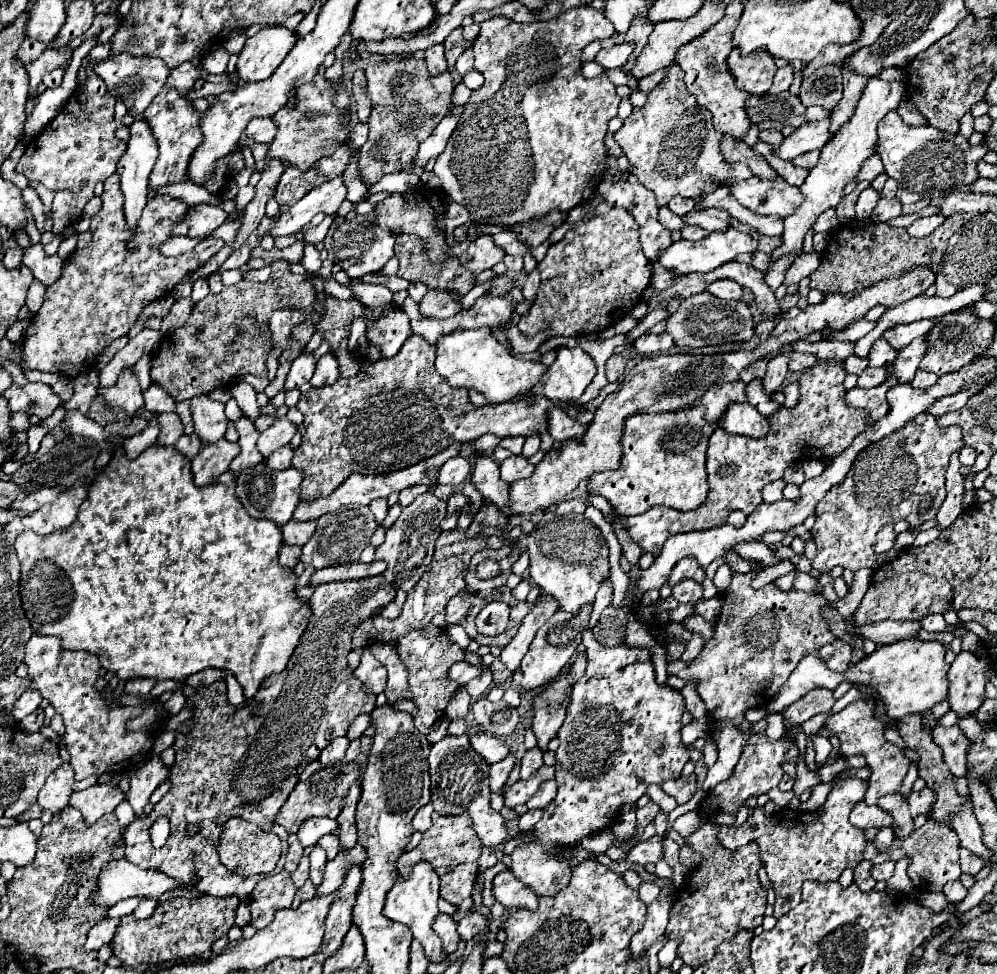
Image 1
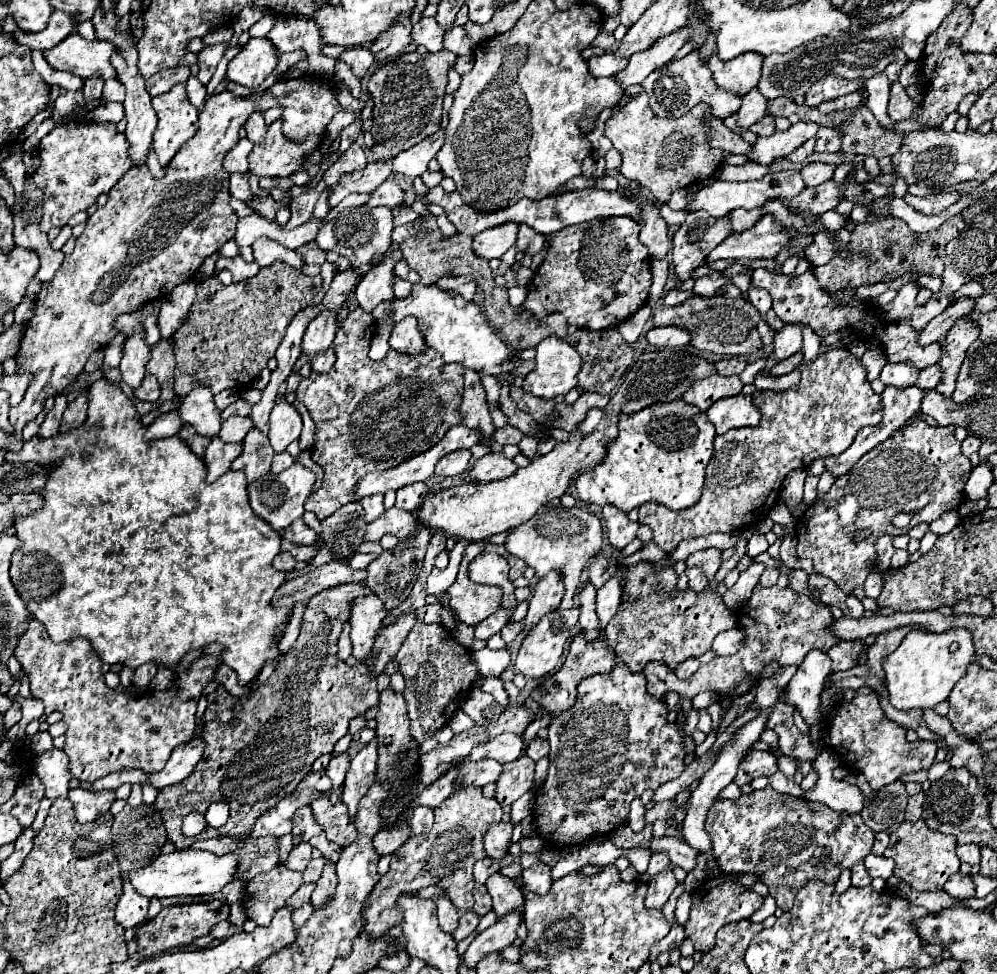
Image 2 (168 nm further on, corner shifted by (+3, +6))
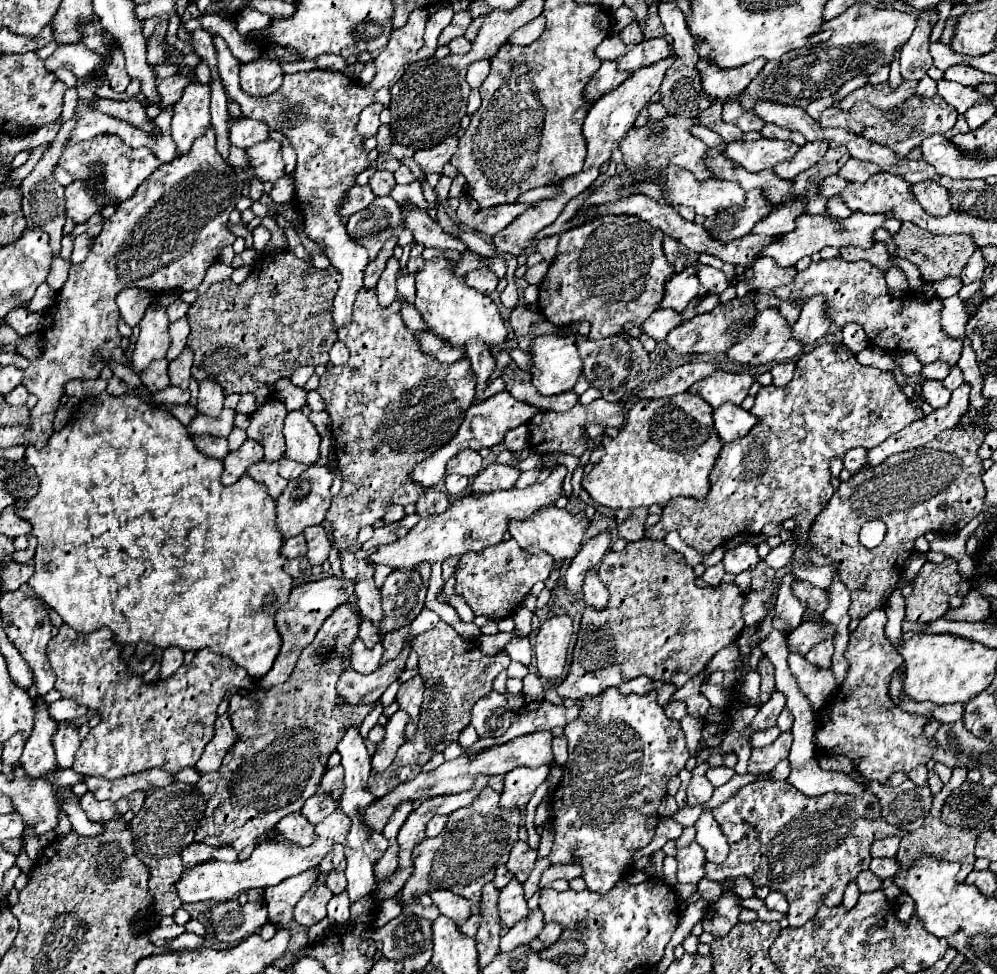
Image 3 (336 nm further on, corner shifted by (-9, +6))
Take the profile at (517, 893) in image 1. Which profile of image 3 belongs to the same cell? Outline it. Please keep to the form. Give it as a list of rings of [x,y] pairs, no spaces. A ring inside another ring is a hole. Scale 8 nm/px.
[[[512,879],[498,897],[498,911],[500,911],[500,925],[502,927],[512,927],[516,921],[520,921],[524,915],[530,913],[526,899],[524,899],[524,889],[522,885]]]

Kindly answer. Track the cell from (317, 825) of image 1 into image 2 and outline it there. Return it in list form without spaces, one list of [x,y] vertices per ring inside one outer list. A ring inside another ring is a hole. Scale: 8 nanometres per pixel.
[[[308,805],[306,807],[300,807],[296,811],[294,827],[292,827],[292,841],[294,841],[294,845],[298,845],[302,841],[310,841],[318,833],[322,833],[322,827],[314,821],[312,809]]]

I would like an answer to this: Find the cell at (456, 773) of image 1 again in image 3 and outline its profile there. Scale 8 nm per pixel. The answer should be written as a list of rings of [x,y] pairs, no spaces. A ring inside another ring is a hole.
[[[516,841],[506,867],[508,867],[508,871],[514,873],[514,877],[520,883],[524,883],[528,879],[528,875],[532,873],[532,869],[534,869],[534,861],[536,861],[536,851],[528,843]]]

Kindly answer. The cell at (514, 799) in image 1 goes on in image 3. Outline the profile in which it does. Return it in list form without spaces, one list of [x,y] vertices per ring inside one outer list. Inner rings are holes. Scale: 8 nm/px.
[[[542,765],[538,769],[528,769],[528,767],[512,769],[510,773],[504,775],[504,791],[500,805],[506,809],[526,807],[536,787],[548,777],[548,773],[550,773],[548,765]]]

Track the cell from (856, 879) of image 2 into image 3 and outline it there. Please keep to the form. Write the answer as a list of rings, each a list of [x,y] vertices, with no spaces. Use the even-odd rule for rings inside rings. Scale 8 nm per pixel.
[[[862,871],[858,877],[856,877],[856,885],[860,889],[860,893],[872,893],[872,891],[878,891],[882,881],[872,873],[872,871]]]

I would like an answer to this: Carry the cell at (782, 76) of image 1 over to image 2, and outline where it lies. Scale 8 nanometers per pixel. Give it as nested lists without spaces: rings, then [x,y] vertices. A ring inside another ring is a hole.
[[[752,89],[750,93],[746,93],[744,105],[740,107],[740,113],[738,113],[738,125],[748,129],[754,121],[760,121],[766,115],[768,103],[770,101],[758,89]]]

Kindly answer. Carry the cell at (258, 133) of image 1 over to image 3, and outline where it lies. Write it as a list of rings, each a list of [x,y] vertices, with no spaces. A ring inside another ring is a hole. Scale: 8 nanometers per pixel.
[[[240,117],[230,127],[230,143],[240,149],[248,149],[264,139],[268,139],[268,125],[264,121]]]

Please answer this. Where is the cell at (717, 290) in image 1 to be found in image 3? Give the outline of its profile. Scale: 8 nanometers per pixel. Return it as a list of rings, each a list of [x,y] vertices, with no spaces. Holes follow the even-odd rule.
[[[698,265],[696,275],[700,277],[700,283],[708,289],[708,293],[720,295],[728,287],[728,279],[724,277],[724,273],[720,269],[714,269],[708,265]]]

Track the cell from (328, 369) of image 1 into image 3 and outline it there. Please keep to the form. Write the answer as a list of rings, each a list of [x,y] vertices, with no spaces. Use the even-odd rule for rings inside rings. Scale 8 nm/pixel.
[[[336,341],[330,349],[330,363],[332,365],[344,365],[348,361],[348,357],[350,357],[348,347],[342,341]]]

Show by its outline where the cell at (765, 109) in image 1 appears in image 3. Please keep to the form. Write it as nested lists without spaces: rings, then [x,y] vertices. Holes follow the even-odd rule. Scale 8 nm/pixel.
[[[912,95],[908,101],[904,101],[902,105],[902,115],[888,115],[882,109],[876,109],[872,103],[868,101],[860,101],[856,103],[850,111],[842,111],[840,107],[830,107],[822,113],[820,117],[820,125],[826,127],[842,127],[846,131],[852,131],[856,135],[862,135],[874,143],[886,145],[890,147],[898,157],[906,157],[914,147],[918,147],[926,137],[936,135],[936,133],[944,133],[948,129],[954,127],[958,119],[958,113],[952,105],[948,105],[940,95],[930,97],[930,99],[922,99],[918,95]]]

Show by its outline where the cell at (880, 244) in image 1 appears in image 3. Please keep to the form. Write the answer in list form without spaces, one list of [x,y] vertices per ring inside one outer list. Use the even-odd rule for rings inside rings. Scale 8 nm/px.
[[[902,223],[900,233],[894,235],[894,241],[898,245],[898,255],[912,261],[914,265],[918,265],[918,269],[920,269],[920,273],[926,281],[938,281],[938,279],[946,279],[946,277],[960,277],[968,259],[976,251],[976,243],[968,235],[950,235],[950,237],[932,235],[932,233],[920,229],[918,225],[912,225],[912,223]]]

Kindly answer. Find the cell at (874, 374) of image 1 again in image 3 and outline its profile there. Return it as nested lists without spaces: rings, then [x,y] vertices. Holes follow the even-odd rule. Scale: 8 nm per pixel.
[[[934,361],[934,363],[930,363],[930,365],[924,365],[924,369],[922,369],[922,377],[924,379],[938,379],[938,381],[942,381],[948,373],[950,373],[950,365],[948,363],[944,363],[944,361]]]

